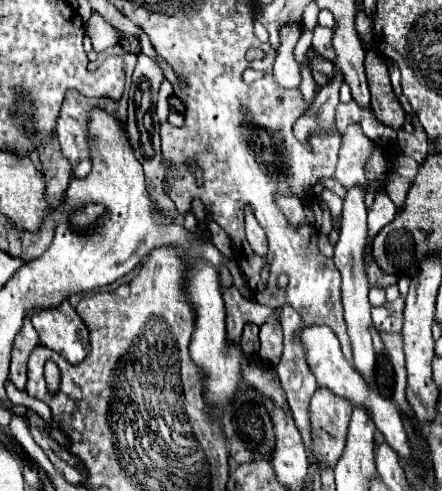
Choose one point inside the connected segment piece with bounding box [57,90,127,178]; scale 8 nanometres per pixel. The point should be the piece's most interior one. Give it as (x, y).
(72, 130)

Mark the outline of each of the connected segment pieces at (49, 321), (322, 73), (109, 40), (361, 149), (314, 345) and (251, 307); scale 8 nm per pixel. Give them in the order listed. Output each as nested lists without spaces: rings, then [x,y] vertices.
[[[67,300],[59,308],[35,312],[31,322],[41,344],[59,352],[69,364],[79,364],[89,354],[89,330]]]
[[[313,48],[307,50],[307,54],[305,54],[305,62],[311,64],[311,74],[313,74],[315,82],[317,82],[319,86],[325,86],[325,84],[329,82],[331,74],[333,74],[333,64],[331,64],[329,60],[325,60],[323,56],[319,56]]]
[[[93,12],[91,20],[87,22],[87,30],[89,30],[95,52],[101,52],[101,50],[121,42],[121,32],[117,32],[109,22],[105,22],[101,16],[97,16],[97,12]]]
[[[359,124],[347,126],[347,130],[343,132],[337,170],[333,178],[347,190],[359,186],[363,192],[367,192],[371,188],[371,182],[367,178],[367,162],[373,156],[373,150],[375,142],[363,134]]]
[[[311,326],[311,328],[305,328],[305,332],[301,332],[301,342],[307,348],[307,362],[309,362],[309,368],[313,370],[313,374],[317,378],[317,384],[329,388],[331,392],[335,392],[341,398],[347,398],[353,406],[365,408],[371,414],[371,418],[375,422],[375,428],[385,436],[385,442],[401,458],[411,460],[413,450],[411,450],[411,444],[409,444],[409,438],[407,438],[407,432],[405,432],[405,426],[403,426],[403,420],[401,420],[401,414],[399,414],[397,406],[389,398],[383,398],[375,390],[373,384],[367,384],[365,378],[353,368],[353,362],[345,360],[335,332],[329,326]]]
[[[235,286],[223,288],[221,294],[225,302],[227,339],[233,340],[235,344],[239,344],[245,324],[254,323],[260,327],[267,320],[267,316],[273,314],[269,306],[243,300]]]

